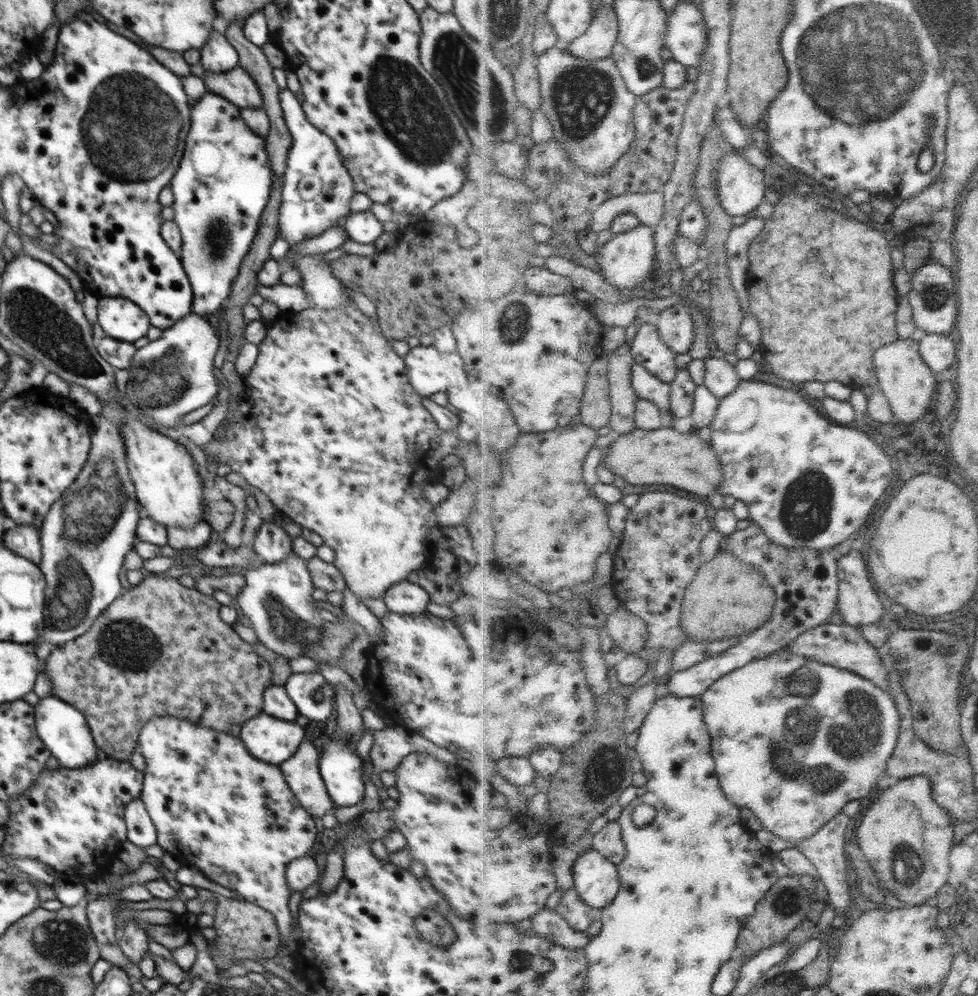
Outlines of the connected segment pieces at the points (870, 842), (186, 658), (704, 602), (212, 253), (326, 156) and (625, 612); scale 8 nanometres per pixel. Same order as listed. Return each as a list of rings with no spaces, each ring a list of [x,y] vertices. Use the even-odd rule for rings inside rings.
[[[926,776],[902,779],[882,794],[868,816],[858,824],[858,850],[868,854],[884,882],[883,887],[903,905],[916,907],[929,902],[948,880],[948,852],[955,830],[952,830],[948,811],[936,804],[932,790]]]
[[[160,574],[147,575],[137,585],[130,585],[124,589],[124,592],[106,610],[102,611],[100,616],[96,617],[96,620],[92,623],[90,630],[86,634],[76,637],[72,641],[68,641],[64,645],[53,648],[46,660],[46,669],[44,670],[46,675],[50,677],[50,681],[52,681],[53,696],[76,707],[85,716],[97,749],[102,750],[108,757],[118,761],[131,760],[132,755],[139,747],[138,738],[140,736],[140,730],[146,724],[146,721],[152,720],[152,718],[158,718],[160,716],[186,718],[192,724],[200,724],[204,728],[212,728],[212,730],[218,730],[218,732],[228,732],[234,724],[243,725],[250,718],[254,718],[254,716],[258,716],[258,714],[263,712],[264,690],[268,686],[273,685],[272,671],[270,671],[271,667],[268,661],[256,654],[252,650],[252,645],[241,639],[232,628],[232,625],[220,619],[220,614],[218,613],[220,612],[220,606],[221,604],[214,597],[203,594],[195,588],[188,588],[180,584],[177,579],[162,577]],[[114,692],[118,692],[118,696],[116,696],[118,700],[120,700],[120,694],[122,694],[122,700],[128,700],[128,696],[132,698],[132,694],[138,692],[140,698],[146,698],[148,696],[154,702],[108,702],[108,700],[114,700]]]
[[[722,547],[710,562],[701,566],[697,578],[687,590],[683,611],[686,631],[693,641],[744,637],[772,620],[777,598],[777,588],[764,571]]]
[[[207,92],[202,98],[197,100],[194,106],[191,107],[190,120],[190,130],[188,130],[184,142],[186,150],[184,150],[182,160],[180,160],[180,164],[178,165],[176,172],[174,172],[174,176],[169,184],[174,196],[171,207],[174,209],[173,221],[176,223],[176,226],[178,226],[182,238],[182,252],[180,252],[181,261],[193,291],[191,313],[210,319],[214,313],[223,310],[222,305],[231,294],[232,284],[238,275],[242,259],[244,259],[248,254],[248,251],[250,251],[250,245],[252,245],[254,237],[258,234],[262,213],[265,210],[266,205],[268,205],[270,191],[272,191],[272,186],[274,186],[274,172],[272,172],[272,166],[270,166],[270,156],[266,154],[266,140],[261,136],[258,136],[258,134],[254,134],[254,132],[246,126],[246,123],[241,117],[240,108],[235,104],[232,104],[229,100],[226,100],[226,98],[222,98],[222,96],[218,96],[216,93]]]
[[[288,88],[281,89],[279,101],[286,126],[292,135],[292,146],[288,150],[284,184],[280,194],[278,237],[284,237],[292,249],[298,247],[298,243],[336,226],[339,218],[348,216],[355,186],[336,144],[322,130],[312,126],[310,120],[306,120],[302,104],[295,94]]]
[[[622,605],[608,616],[606,630],[614,643],[624,651],[641,655],[644,653],[650,636],[648,622],[628,607]]]

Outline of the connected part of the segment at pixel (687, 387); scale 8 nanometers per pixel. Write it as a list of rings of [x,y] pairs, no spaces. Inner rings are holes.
[[[688,367],[679,369],[677,379],[671,385],[673,386],[672,420],[689,416],[693,417],[695,412],[695,398],[699,385],[694,382],[694,378],[692,378]]]

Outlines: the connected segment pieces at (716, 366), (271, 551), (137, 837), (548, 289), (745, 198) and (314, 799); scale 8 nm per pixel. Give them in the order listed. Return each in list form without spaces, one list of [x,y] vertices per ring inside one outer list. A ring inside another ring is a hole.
[[[712,356],[705,360],[705,366],[705,383],[718,398],[724,399],[732,395],[741,386],[743,380],[740,372],[724,357]]]
[[[264,520],[252,539],[254,549],[264,563],[279,562],[291,556],[292,538],[282,526],[276,526],[272,520]]]
[[[132,799],[126,804],[124,821],[130,842],[143,848],[157,844],[157,831],[142,799]]]
[[[530,266],[523,281],[524,286],[543,295],[573,294],[576,292],[572,280],[568,276],[561,276],[551,272],[548,268]]]
[[[738,148],[720,163],[720,198],[724,208],[733,215],[754,212],[766,201],[768,193],[766,170],[758,168]]]
[[[304,740],[294,756],[279,765],[292,793],[312,817],[323,817],[334,806],[320,775],[320,756],[318,748]]]

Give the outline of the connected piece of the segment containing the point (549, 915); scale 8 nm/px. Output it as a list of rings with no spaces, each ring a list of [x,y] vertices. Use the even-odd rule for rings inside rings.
[[[546,908],[532,919],[532,932],[554,940],[556,944],[562,944],[566,948],[587,948],[592,943],[593,937],[586,931],[576,930],[572,923],[557,909]]]

